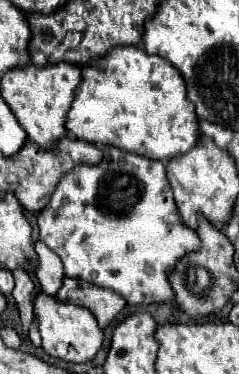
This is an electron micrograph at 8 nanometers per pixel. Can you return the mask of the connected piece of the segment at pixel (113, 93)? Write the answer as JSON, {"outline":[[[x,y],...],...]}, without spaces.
{"outline":[[[119,47],[95,65],[83,67],[81,73],[83,81],[75,93],[75,101],[67,117],[67,129],[77,139],[89,141],[97,147],[119,147],[163,163],[199,145],[203,133],[199,129],[199,119],[193,113],[193,105],[189,105],[189,99],[185,97],[185,81],[181,81],[181,73],[177,73],[177,69],[173,69],[173,65],[169,65],[163,57],[149,55],[143,47]]]}

